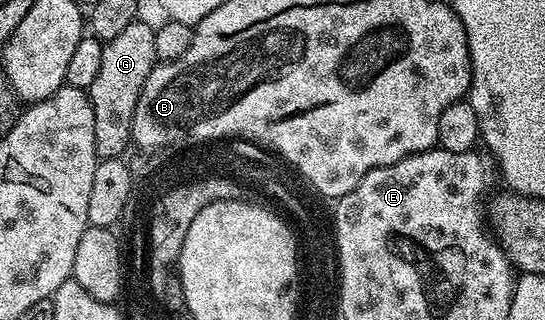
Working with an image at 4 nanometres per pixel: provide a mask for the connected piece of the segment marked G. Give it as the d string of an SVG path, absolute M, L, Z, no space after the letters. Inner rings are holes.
M136 18L114 39L103 43L102 62L88 95L94 112L94 133L102 158L119 153L130 143L130 122L134 117L136 102L158 59L155 54L155 27Z

